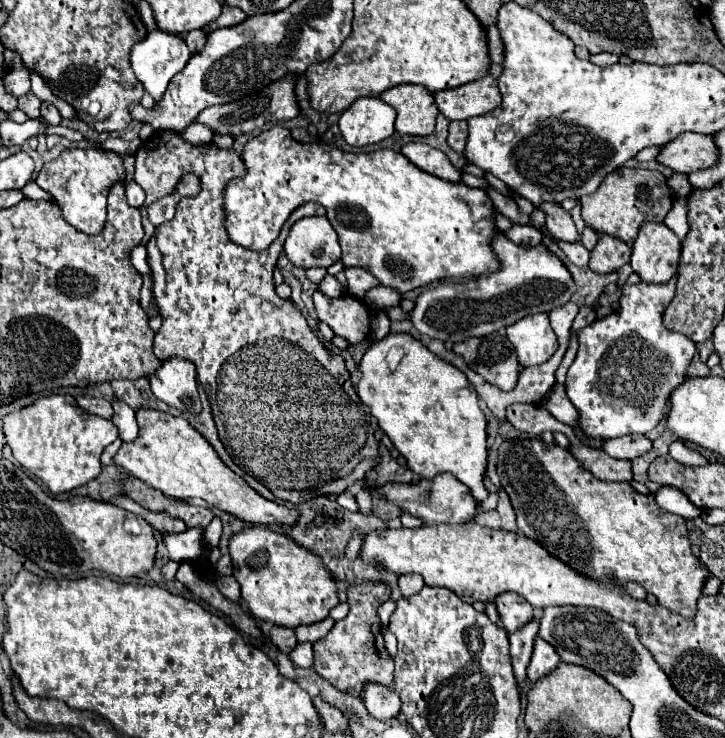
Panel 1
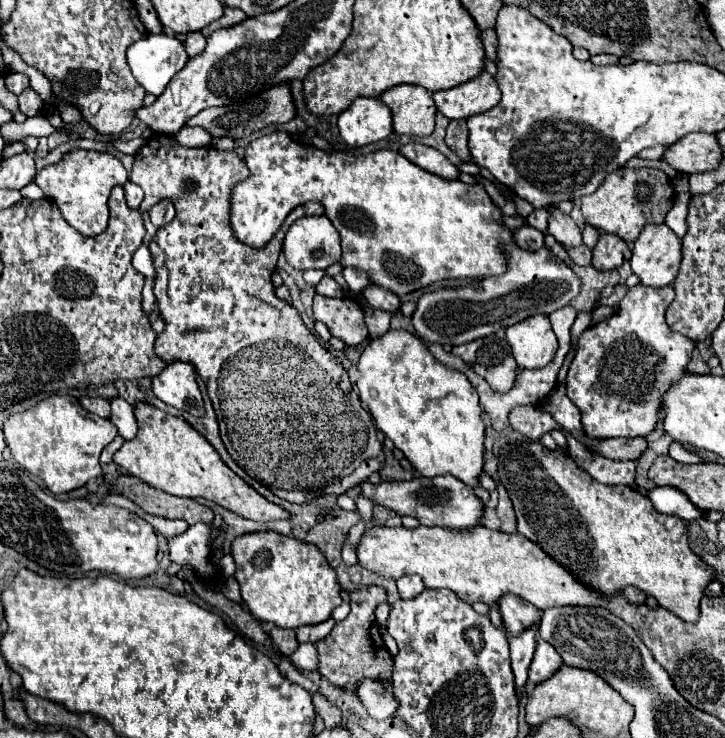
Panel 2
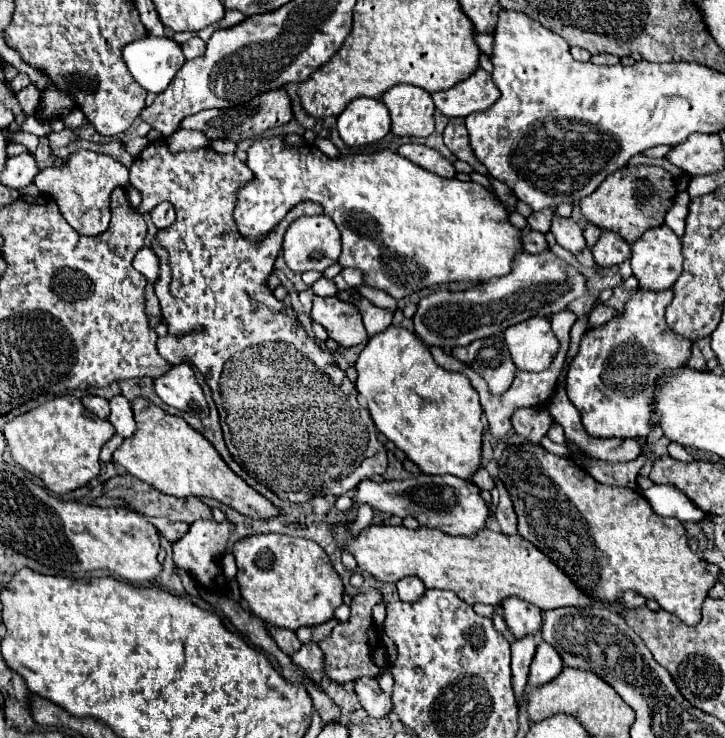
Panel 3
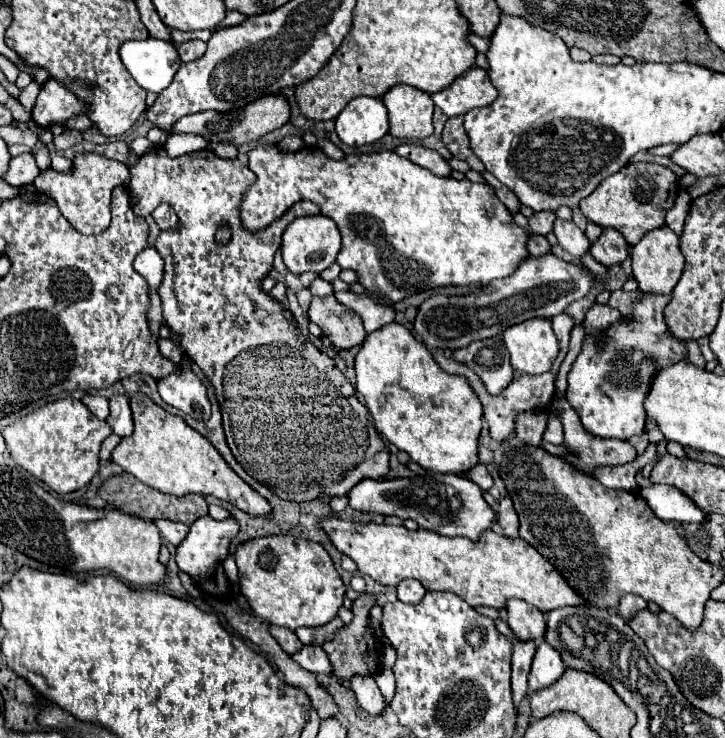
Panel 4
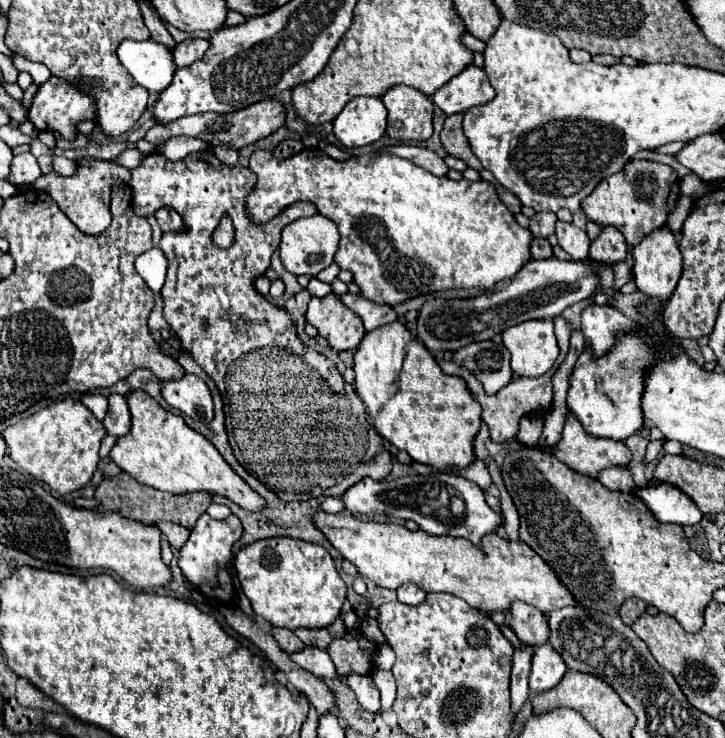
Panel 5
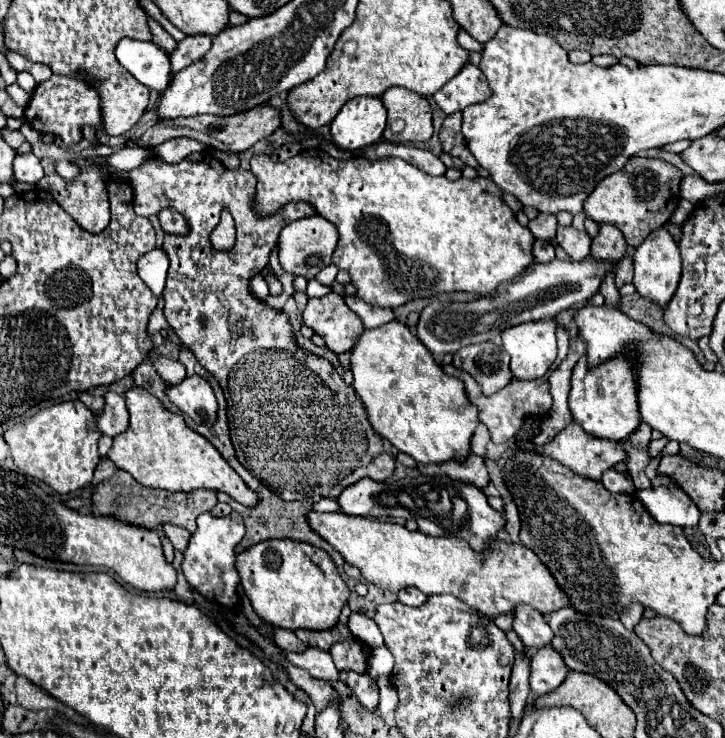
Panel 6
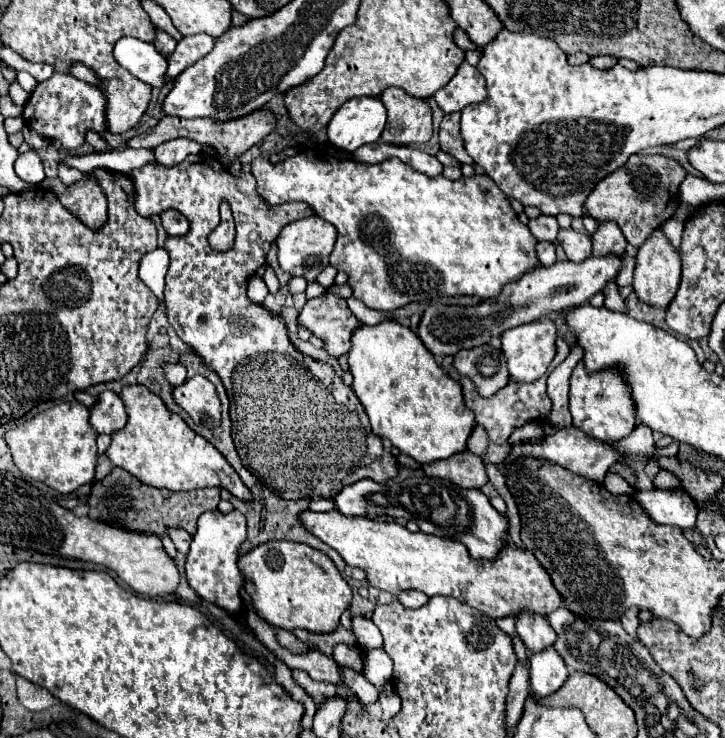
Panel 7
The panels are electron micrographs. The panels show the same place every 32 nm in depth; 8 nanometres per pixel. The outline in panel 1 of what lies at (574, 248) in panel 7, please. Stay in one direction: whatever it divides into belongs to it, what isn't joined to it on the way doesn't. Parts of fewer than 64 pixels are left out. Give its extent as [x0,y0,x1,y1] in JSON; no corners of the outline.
[538,202,580,242]

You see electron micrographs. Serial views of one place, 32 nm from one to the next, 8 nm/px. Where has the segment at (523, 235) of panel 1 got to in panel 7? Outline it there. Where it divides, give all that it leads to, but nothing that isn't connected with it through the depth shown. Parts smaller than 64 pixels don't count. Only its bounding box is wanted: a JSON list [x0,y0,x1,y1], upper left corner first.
[536,242,556,264]

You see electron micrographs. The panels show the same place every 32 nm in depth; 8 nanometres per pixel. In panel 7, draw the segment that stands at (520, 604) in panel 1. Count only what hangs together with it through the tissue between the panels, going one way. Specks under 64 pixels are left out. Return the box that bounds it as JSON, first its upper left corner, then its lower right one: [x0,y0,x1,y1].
[516,610,556,652]

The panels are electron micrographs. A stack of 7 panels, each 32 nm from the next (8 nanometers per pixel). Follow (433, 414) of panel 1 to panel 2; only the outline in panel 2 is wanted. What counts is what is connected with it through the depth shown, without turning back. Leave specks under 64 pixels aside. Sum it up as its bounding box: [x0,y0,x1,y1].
[356,330,490,502]

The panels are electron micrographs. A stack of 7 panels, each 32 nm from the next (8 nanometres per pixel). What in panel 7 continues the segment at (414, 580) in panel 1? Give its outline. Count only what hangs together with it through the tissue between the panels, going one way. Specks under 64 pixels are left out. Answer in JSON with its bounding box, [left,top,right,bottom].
[398,590,428,608]

